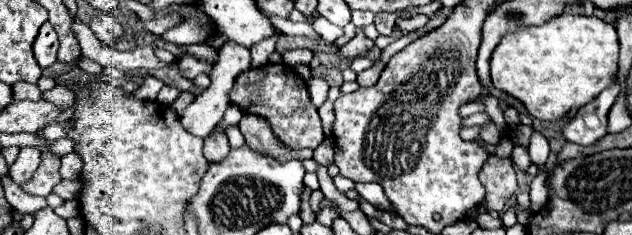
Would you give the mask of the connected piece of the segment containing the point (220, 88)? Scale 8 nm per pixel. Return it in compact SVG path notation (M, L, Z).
M226 42L222 48L220 48L220 58L218 62L212 66L212 72L210 72L210 86L200 94L196 96L196 100L182 112L180 116L180 122L184 126L184 130L191 132L194 136L200 136L200 138L206 138L210 132L218 126L218 122L222 120L228 104L230 104L230 90L236 82L238 75L250 68L250 50L236 44L236 42Z

